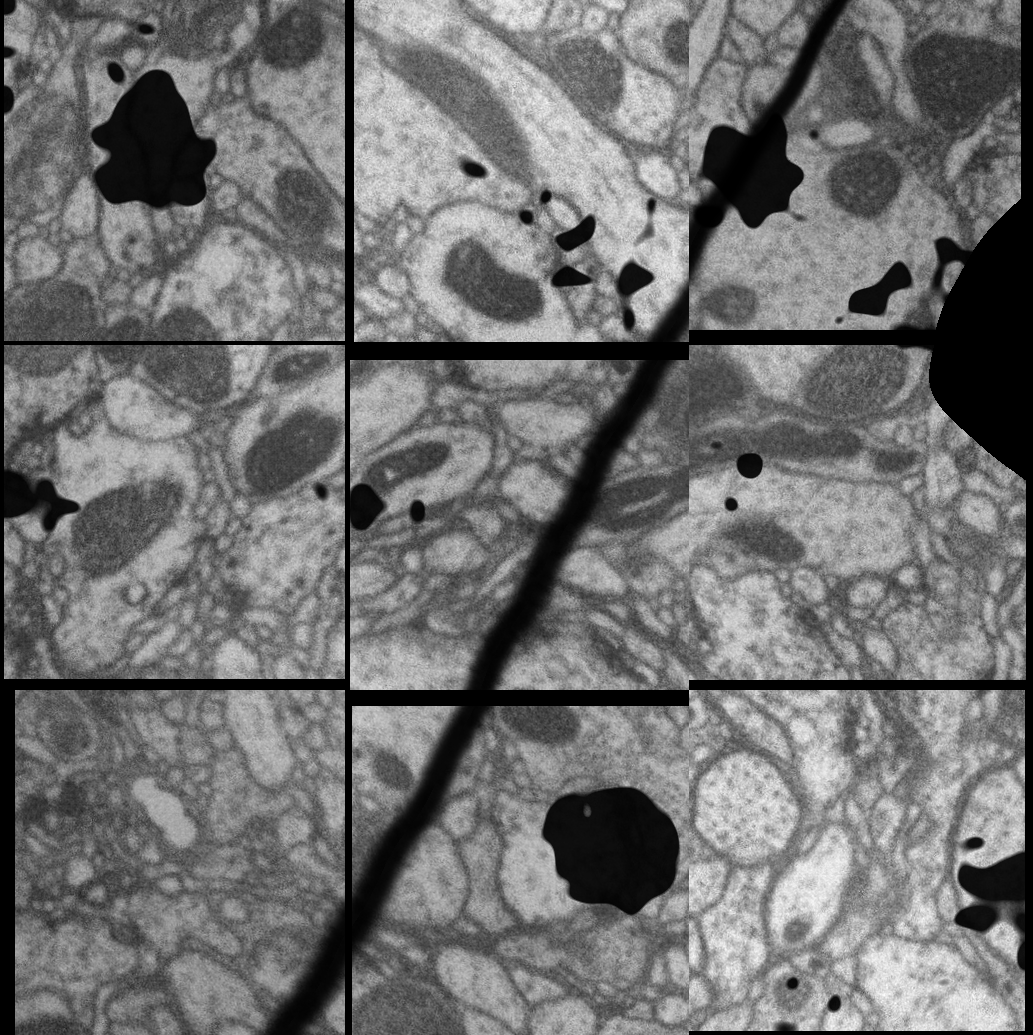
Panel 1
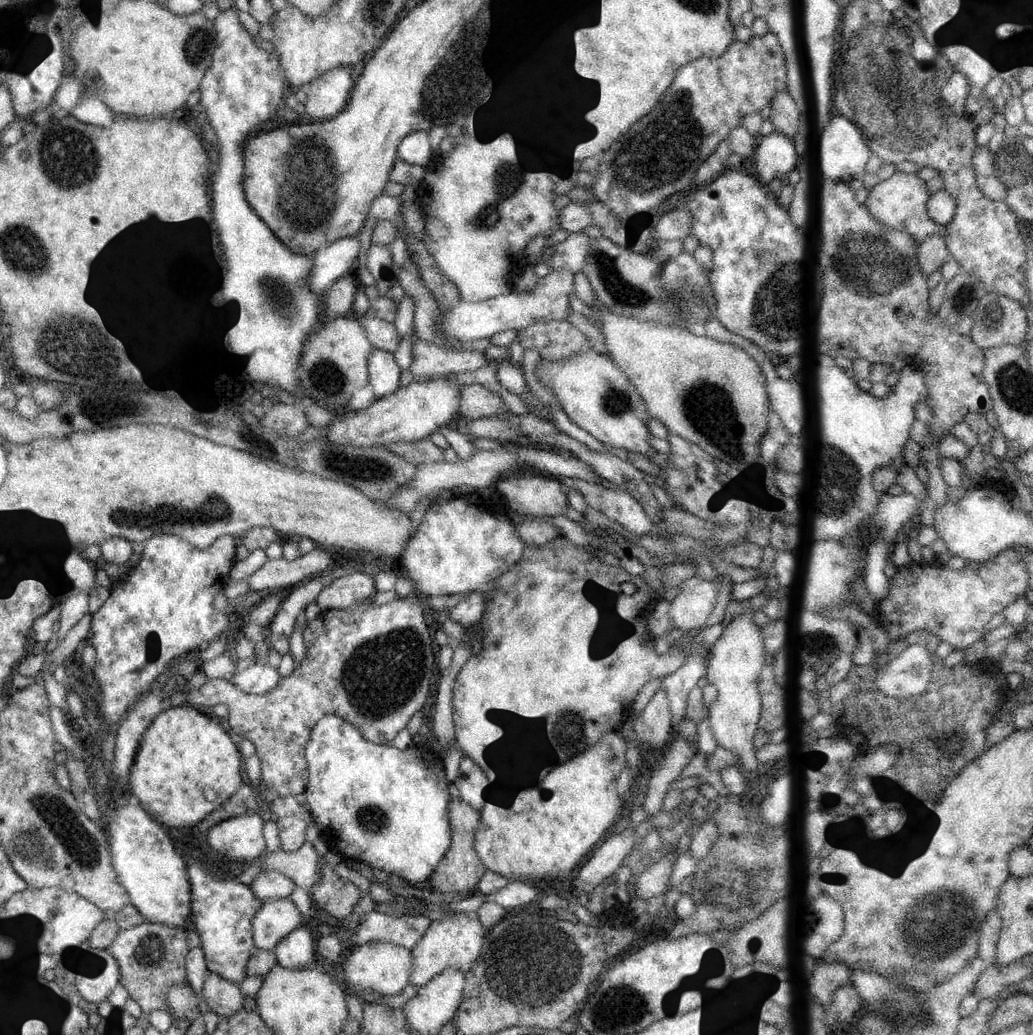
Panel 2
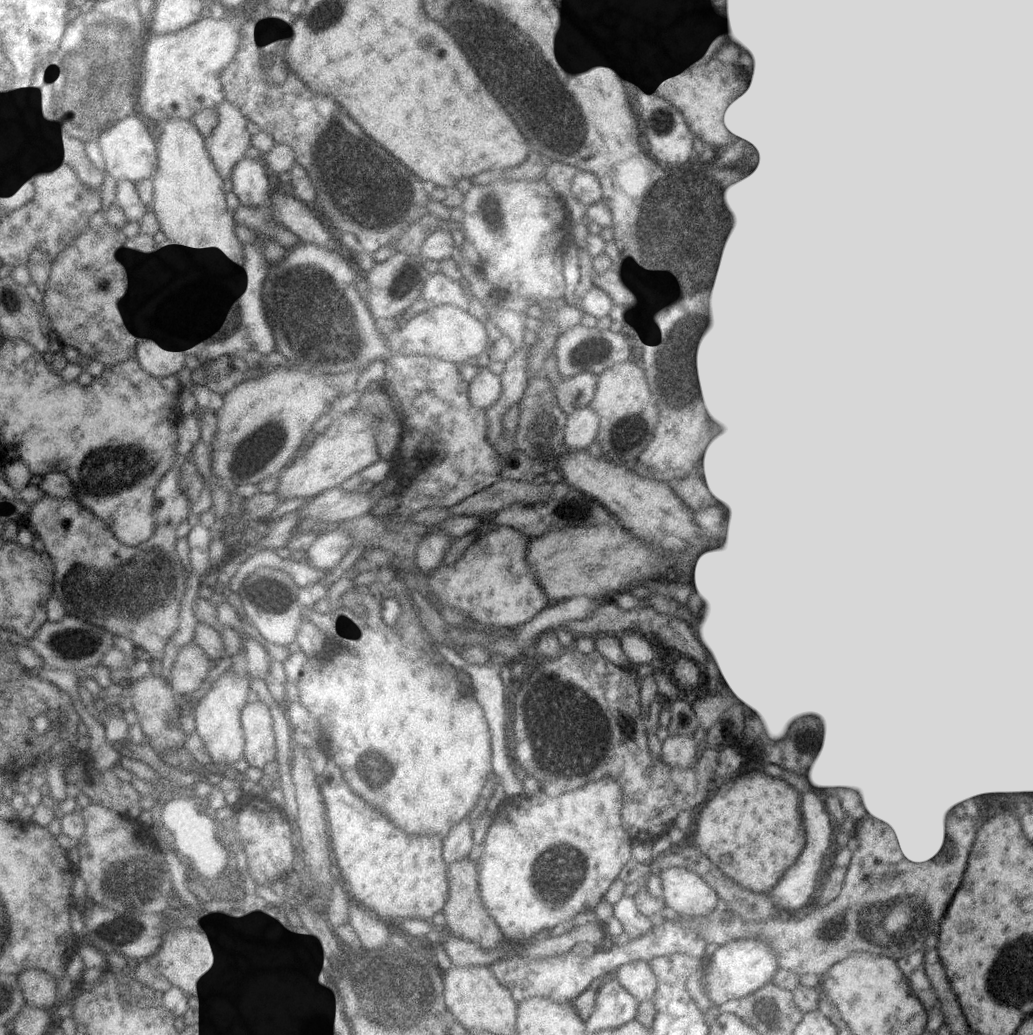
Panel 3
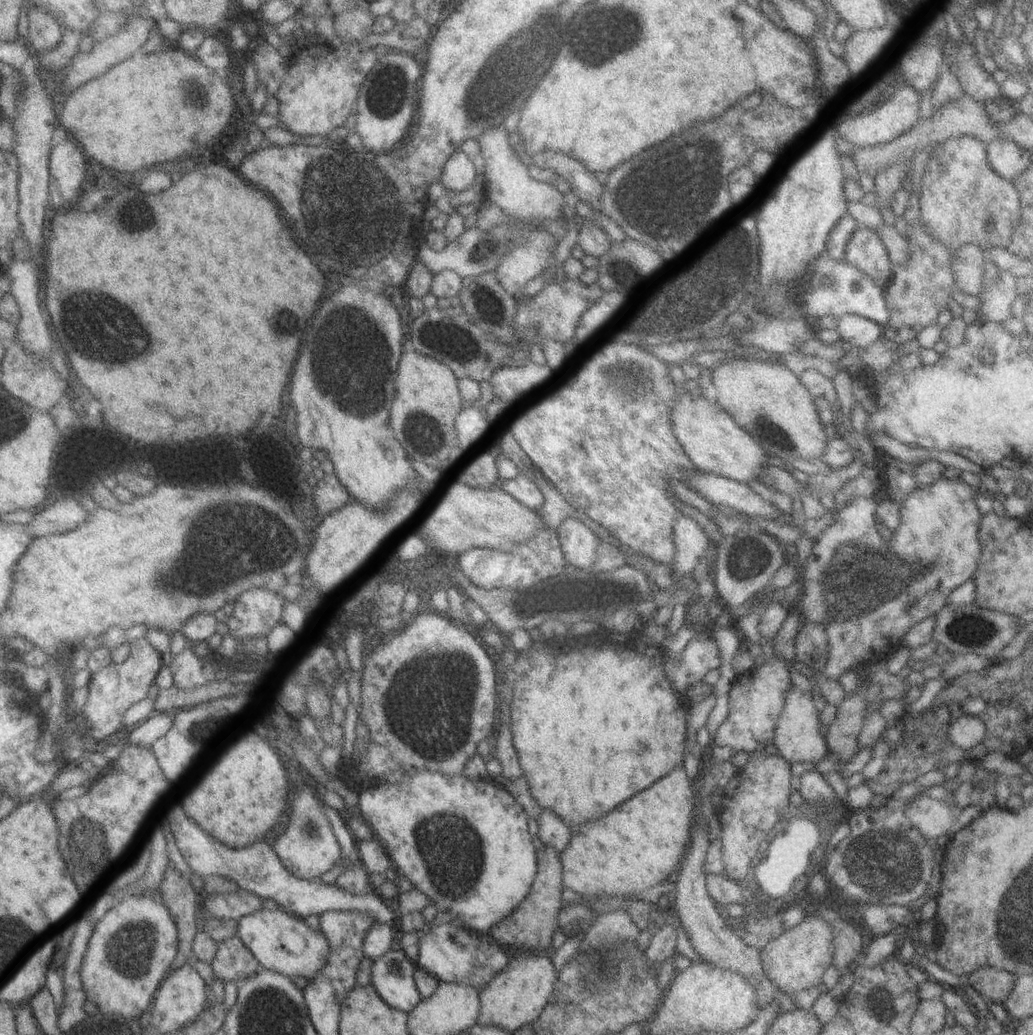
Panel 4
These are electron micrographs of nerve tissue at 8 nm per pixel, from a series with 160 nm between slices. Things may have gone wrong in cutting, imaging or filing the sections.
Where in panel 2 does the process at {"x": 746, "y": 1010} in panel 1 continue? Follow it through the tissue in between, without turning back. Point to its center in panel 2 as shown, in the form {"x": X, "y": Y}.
{"x": 225, "y": 999}

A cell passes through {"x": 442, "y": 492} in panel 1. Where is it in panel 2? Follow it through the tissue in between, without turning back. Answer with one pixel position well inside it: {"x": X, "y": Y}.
{"x": 597, "y": 397}

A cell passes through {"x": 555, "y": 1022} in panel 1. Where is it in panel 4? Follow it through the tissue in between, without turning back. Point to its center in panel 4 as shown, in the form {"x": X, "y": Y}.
{"x": 454, "y": 1007}

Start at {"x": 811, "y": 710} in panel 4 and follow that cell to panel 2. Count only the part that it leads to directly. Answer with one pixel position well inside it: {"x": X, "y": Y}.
{"x": 736, "y": 656}

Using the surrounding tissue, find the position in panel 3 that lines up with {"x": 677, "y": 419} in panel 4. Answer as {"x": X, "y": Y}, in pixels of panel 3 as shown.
{"x": 326, "y": 454}

